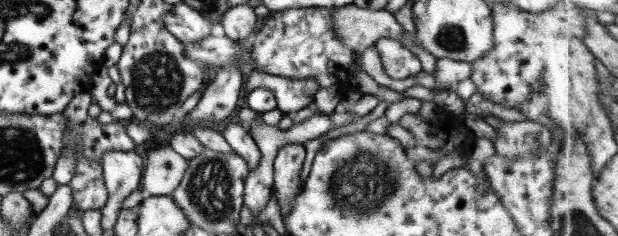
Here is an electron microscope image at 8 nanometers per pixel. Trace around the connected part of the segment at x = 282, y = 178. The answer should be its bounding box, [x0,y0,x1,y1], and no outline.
[273,143,305,220]

